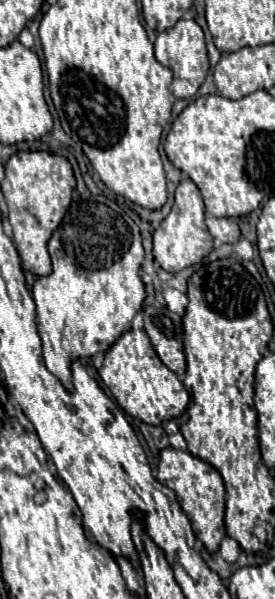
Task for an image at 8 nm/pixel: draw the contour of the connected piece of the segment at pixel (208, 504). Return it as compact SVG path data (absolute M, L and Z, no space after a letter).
M164 448L160 452L160 464L158 464L158 482L174 490L176 500L182 508L182 512L188 516L192 530L196 538L206 546L208 552L216 552L220 546L220 540L226 536L224 530L224 482L220 472L210 466L208 462L192 456L186 450L174 450Z

